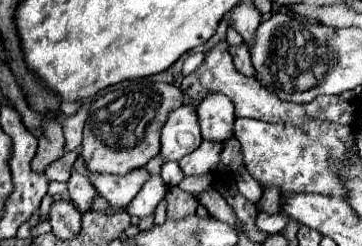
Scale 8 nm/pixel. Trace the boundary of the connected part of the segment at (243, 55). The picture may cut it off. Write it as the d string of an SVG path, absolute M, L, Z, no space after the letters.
M244 43L240 47L230 47L230 55L234 59L234 67L238 73L246 75L246 77L254 77L254 67L250 61L250 53L248 47L244 47Z

